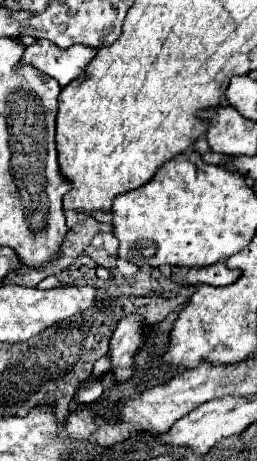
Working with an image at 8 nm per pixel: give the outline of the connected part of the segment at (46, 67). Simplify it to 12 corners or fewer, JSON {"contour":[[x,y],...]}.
{"contour":[[49,40],[27,46],[21,60],[61,86],[83,76],[97,50],[63,50]]}

